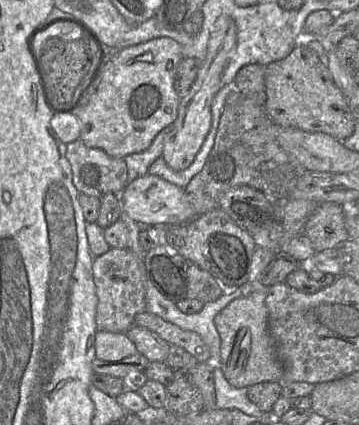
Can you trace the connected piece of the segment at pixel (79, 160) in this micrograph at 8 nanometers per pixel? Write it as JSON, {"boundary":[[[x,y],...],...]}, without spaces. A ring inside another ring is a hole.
{"boundary":[[[81,140],[66,145],[66,158],[79,194],[100,199],[105,194],[120,194],[127,185],[124,158],[111,157],[101,149],[87,147]]]}

